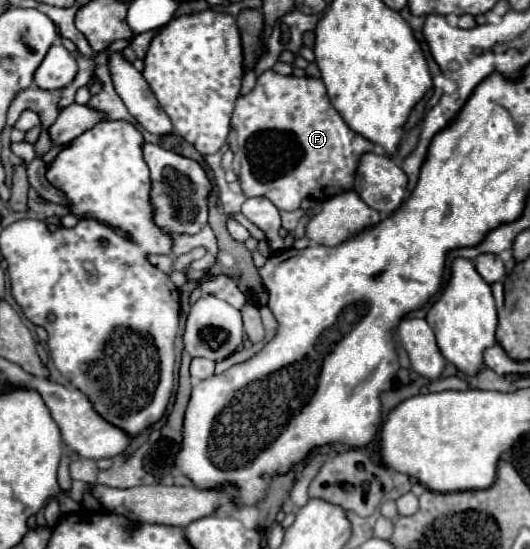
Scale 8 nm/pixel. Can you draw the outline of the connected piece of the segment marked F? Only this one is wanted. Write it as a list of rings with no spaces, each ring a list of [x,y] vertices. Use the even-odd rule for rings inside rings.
[[[269,69],[257,77],[255,87],[247,95],[239,95],[231,117],[229,149],[235,155],[233,171],[239,175],[239,183],[247,197],[267,197],[277,209],[295,211],[307,197],[327,201],[339,193],[353,189],[359,157],[373,151],[373,143],[347,127],[347,123],[329,103],[321,79],[293,75],[285,77]]]

